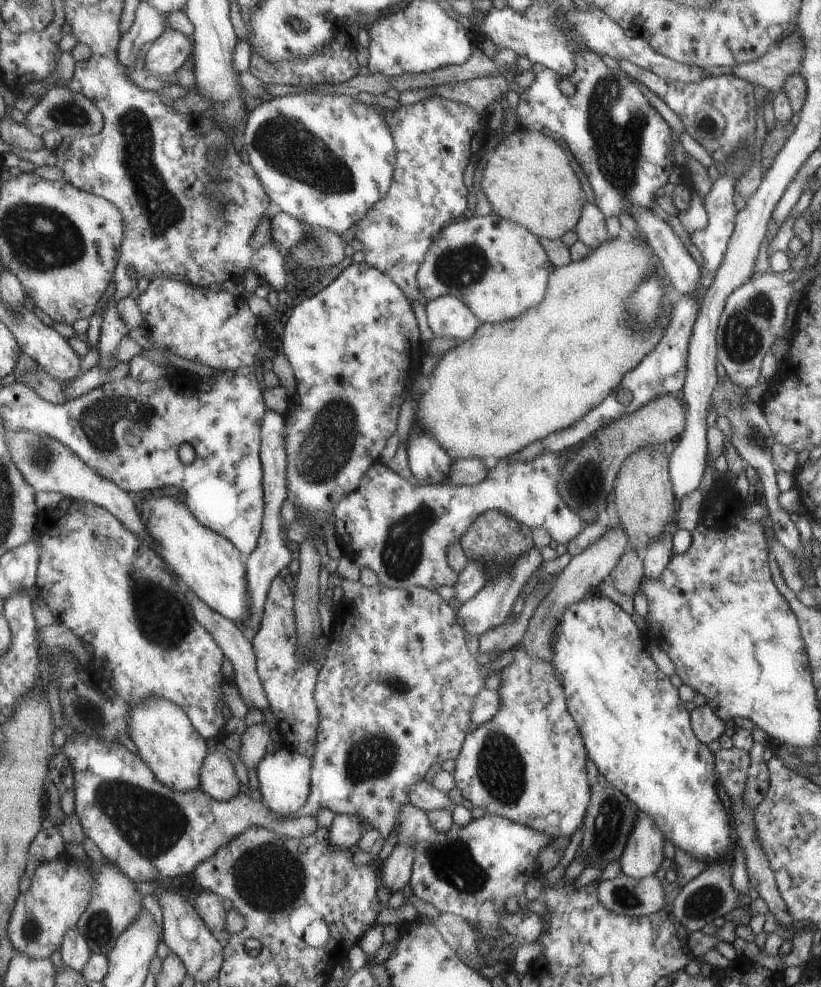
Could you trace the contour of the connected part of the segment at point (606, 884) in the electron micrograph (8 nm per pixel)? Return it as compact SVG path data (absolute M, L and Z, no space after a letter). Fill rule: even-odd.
M620 873L612 880L603 880L596 886L597 900L609 912L629 917L641 917L666 909L668 898L660 882L661 874L641 880Z

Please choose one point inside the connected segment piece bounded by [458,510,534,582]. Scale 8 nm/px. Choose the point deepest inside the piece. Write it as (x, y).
(493, 540)

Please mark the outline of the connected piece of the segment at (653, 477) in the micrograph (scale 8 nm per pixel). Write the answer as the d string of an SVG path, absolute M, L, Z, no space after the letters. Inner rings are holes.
M645 446L631 452L617 472L615 487L612 489L612 502L617 507L621 530L627 536L628 547L642 554L647 544L663 534L665 526L673 520L672 482L667 476L667 454L659 446Z

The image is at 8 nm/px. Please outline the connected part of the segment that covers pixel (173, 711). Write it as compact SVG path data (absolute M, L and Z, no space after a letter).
M151 696L137 708L131 705L130 739L138 749L140 758L153 770L157 780L175 792L201 790L201 770L209 756L206 739L197 731L181 706L171 700Z

